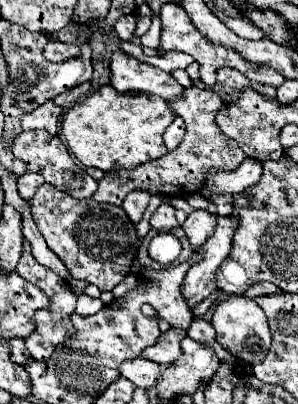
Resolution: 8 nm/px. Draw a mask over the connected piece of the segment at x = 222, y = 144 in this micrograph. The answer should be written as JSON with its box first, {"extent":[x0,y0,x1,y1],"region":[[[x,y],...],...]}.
{"extent":[93,88,247,206],"region":[[[185,88],[183,96],[177,96],[169,102],[173,112],[185,120],[185,138],[173,152],[167,152],[165,156],[157,160],[149,160],[147,164],[139,164],[139,168],[131,168],[131,172],[105,172],[105,178],[99,182],[97,192],[93,198],[97,202],[107,202],[121,206],[125,200],[125,194],[133,190],[145,190],[149,194],[163,194],[163,196],[185,196],[195,194],[201,190],[205,182],[207,170],[235,170],[247,156],[231,140],[221,132],[221,128],[215,124],[215,112],[223,106],[223,100],[213,90],[203,88]]]}

